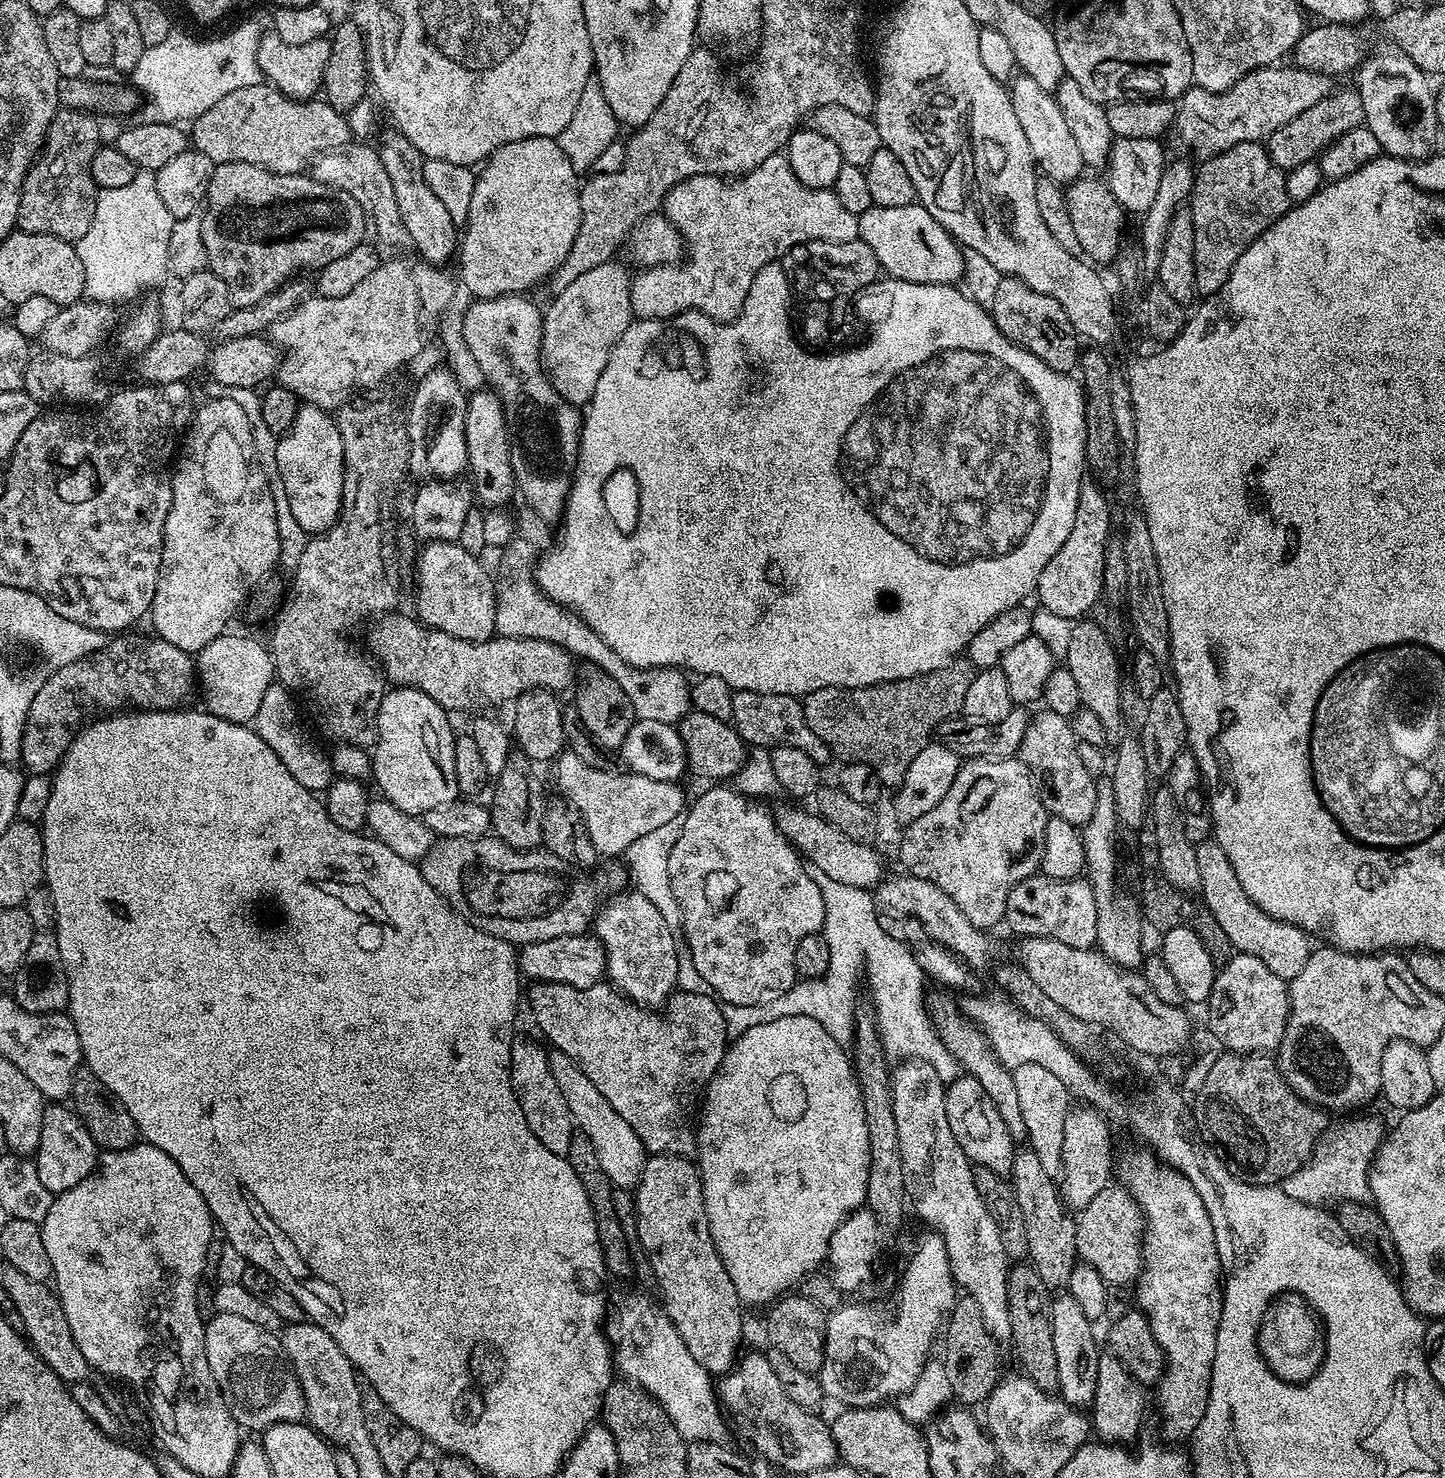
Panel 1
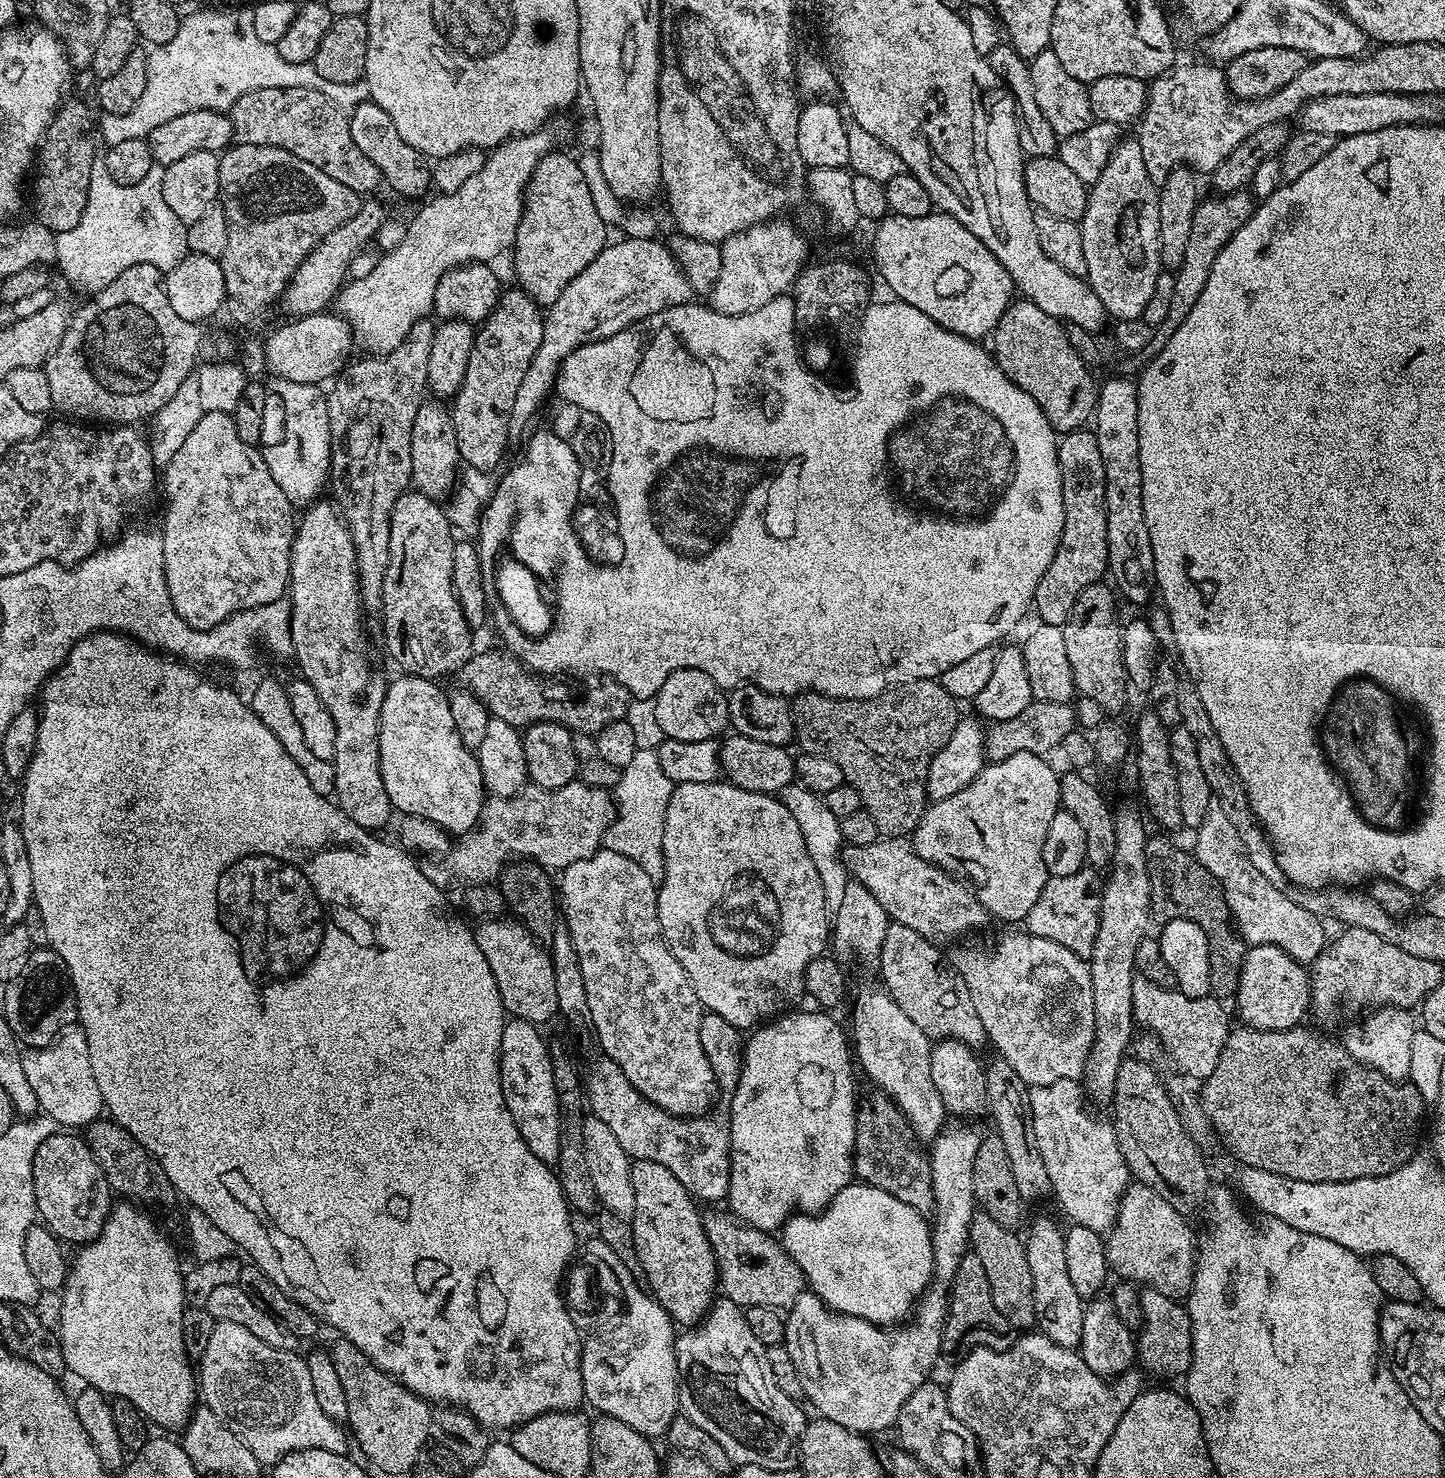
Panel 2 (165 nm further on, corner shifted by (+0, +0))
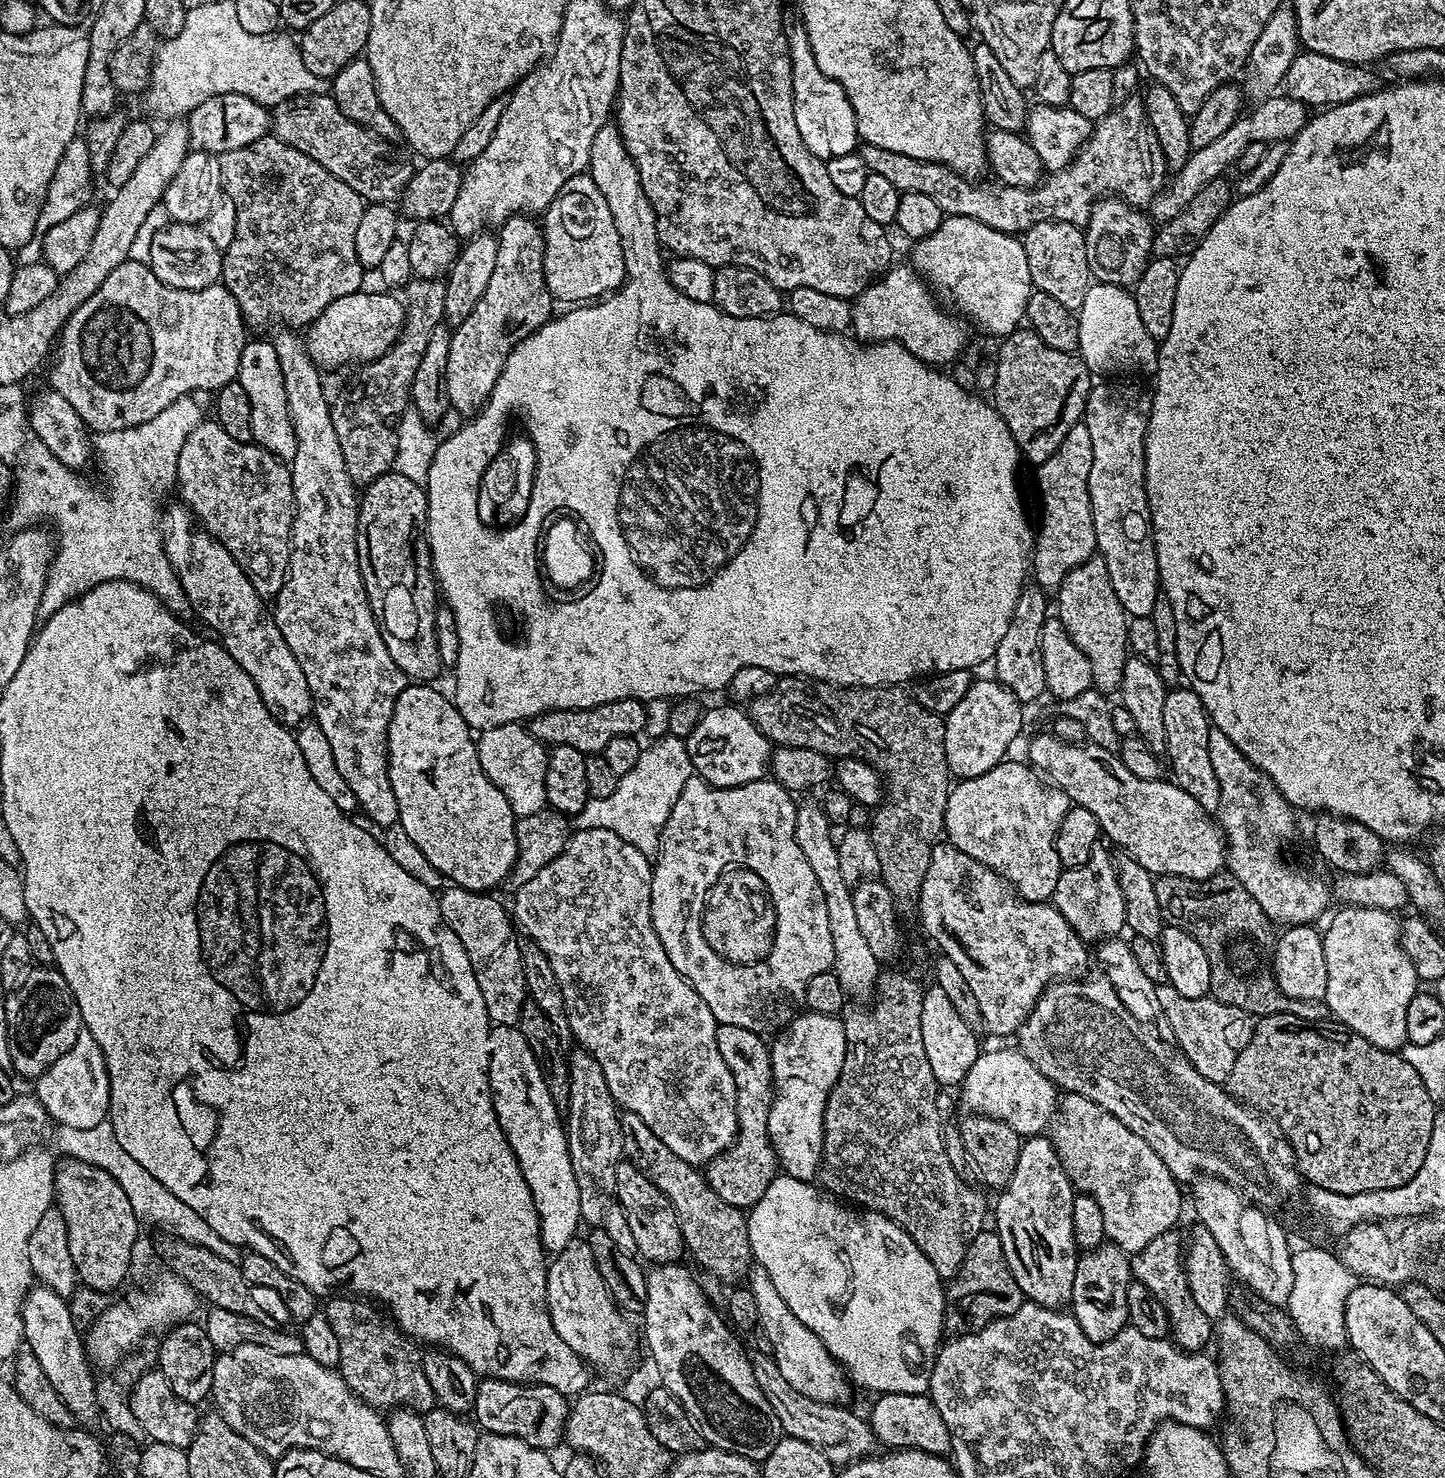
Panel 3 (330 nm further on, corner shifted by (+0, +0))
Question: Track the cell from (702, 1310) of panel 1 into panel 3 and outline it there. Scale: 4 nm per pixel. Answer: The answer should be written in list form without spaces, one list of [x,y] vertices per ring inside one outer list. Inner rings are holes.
[[[621,1162],[616,1171],[615,1203],[626,1214],[626,1222],[630,1222],[630,1234],[634,1234],[634,1246],[645,1261],[652,1264],[674,1264],[685,1255],[684,1239],[680,1233],[678,1218],[674,1214],[674,1206],[670,1206],[670,1198],[634,1162]]]

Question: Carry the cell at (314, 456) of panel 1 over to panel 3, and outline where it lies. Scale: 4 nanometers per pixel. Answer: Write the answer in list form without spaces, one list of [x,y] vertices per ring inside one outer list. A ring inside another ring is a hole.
[[[252,340],[245,343],[242,358],[238,362],[238,374],[242,390],[246,390],[246,398],[250,398],[250,426],[252,438],[281,462],[291,462],[296,453],[294,426],[290,422],[290,414],[286,406],[286,386],[282,386],[282,366],[278,366],[278,354],[274,350],[272,340]]]

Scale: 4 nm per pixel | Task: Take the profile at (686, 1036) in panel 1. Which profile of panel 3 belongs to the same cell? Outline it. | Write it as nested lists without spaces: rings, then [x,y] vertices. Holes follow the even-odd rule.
[[[717,1024],[718,1054],[726,1062],[734,1078],[736,1097],[736,1138],[725,1152],[716,1152],[708,1168],[703,1169],[705,1180],[730,1206],[751,1210],[766,1194],[766,1186],[778,1174],[776,1151],[770,1142],[768,1118],[772,1105],[772,1053],[765,1037],[754,1030],[742,1030],[742,1026]]]

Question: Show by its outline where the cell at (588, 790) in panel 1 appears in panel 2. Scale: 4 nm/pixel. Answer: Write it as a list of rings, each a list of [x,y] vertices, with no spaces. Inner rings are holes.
[[[581,780],[572,781],[558,788],[527,784],[514,796],[487,797],[475,828],[459,837],[444,856],[425,859],[421,863],[421,868],[426,878],[443,892],[485,885],[493,881],[503,867],[515,859],[530,859],[549,870],[562,870],[574,862],[581,861],[582,858],[592,857],[600,850],[604,834],[612,825],[615,816],[615,801],[607,789],[592,787]]]

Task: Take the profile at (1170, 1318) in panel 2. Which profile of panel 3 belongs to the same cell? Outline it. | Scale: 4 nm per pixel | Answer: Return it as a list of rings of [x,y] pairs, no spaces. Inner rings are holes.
[[[1173,1230],[1171,1232],[1163,1232],[1162,1234],[1158,1234],[1158,1238],[1153,1238],[1149,1244],[1146,1246],[1142,1246],[1142,1250],[1138,1250],[1132,1257],[1132,1279],[1135,1283],[1141,1284],[1142,1286],[1146,1286],[1146,1290],[1150,1290],[1150,1294],[1154,1294],[1154,1298],[1158,1298],[1158,1302],[1162,1302],[1162,1306],[1166,1309],[1166,1314],[1170,1318],[1170,1326],[1172,1327],[1170,1336],[1174,1341],[1176,1347],[1183,1348],[1185,1352],[1204,1352],[1207,1349],[1207,1344],[1210,1345],[1214,1340],[1214,1322],[1210,1318],[1206,1318],[1206,1314],[1202,1314],[1202,1310],[1198,1307],[1197,1303],[1194,1302],[1194,1294],[1190,1294],[1190,1282],[1188,1281],[1188,1275],[1186,1274],[1186,1270],[1184,1269],[1184,1254],[1186,1251],[1186,1240],[1182,1235],[1179,1236],[1179,1231]]]

